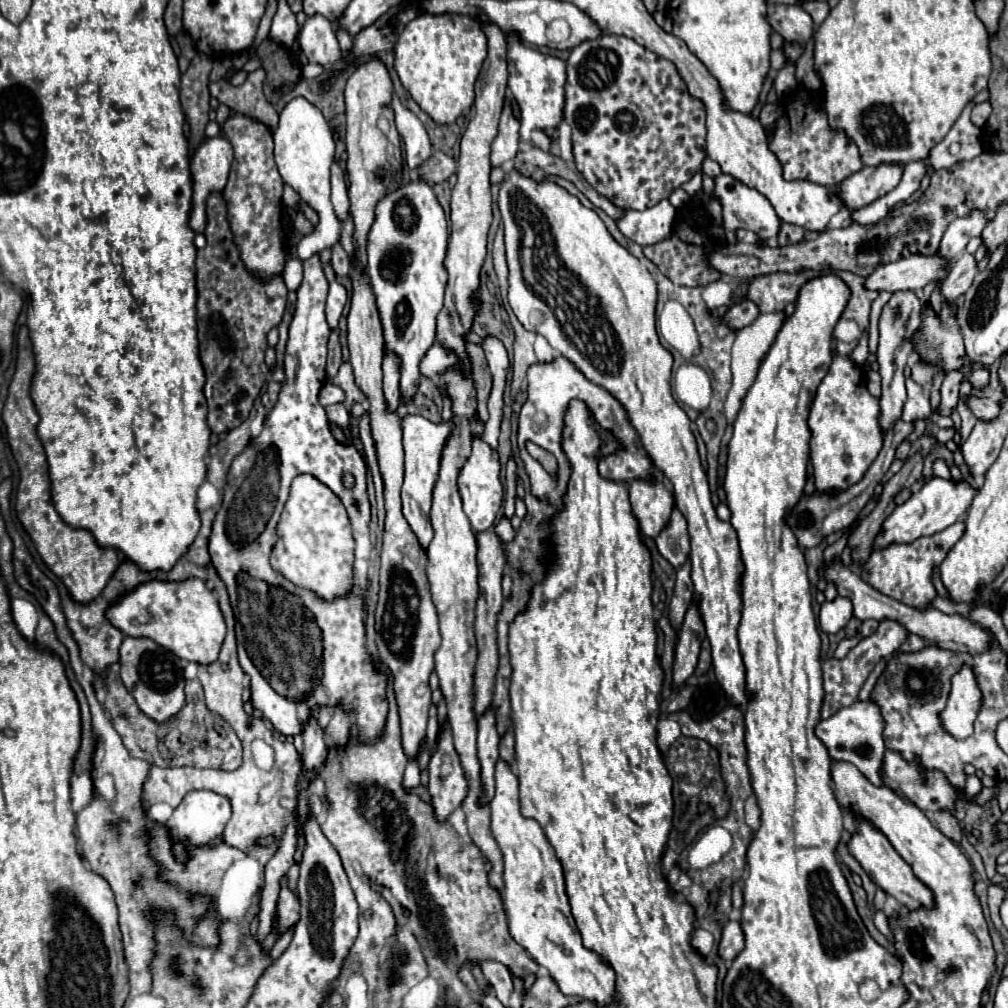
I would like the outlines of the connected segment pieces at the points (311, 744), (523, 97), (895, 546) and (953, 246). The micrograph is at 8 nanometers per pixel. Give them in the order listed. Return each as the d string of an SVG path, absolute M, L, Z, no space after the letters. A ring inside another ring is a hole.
M316 713L310 715L310 719L308 719L306 729L302 731L302 735L304 735L304 753L302 753L302 759L304 759L304 767L306 767L308 779L312 779L312 771L316 767L320 767L322 761L324 761L324 757L326 757L324 729L318 725Z
M516 33L506 35L508 41L508 87L522 109L520 119L520 139L530 141L534 129L546 131L548 127L558 127L564 111L564 83L566 83L566 63L558 57L540 53L538 49L526 47Z
M964 519L956 521L954 525L946 527L940 533L934 533L930 537L920 537L912 543L890 543L884 549L876 549L870 555L870 561L866 561L866 569L858 573L866 583L870 583L876 591L910 605L914 609L930 609L930 603L936 599L936 587L932 583L934 569L940 567L944 557L950 553L950 549L960 541L964 535L966 523Z
M970 213L968 217L954 219L940 241L938 253L942 257L958 257L968 245L968 241L972 237L978 237L984 227L986 227L986 217L982 217L982 213Z

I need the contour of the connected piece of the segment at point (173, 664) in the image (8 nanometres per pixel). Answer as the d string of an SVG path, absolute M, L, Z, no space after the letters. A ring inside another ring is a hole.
M124 637L120 647L120 677L130 691L130 695L136 699L138 707L150 715L156 721L166 721L174 713L178 713L184 705L184 669L186 661L170 653L168 649L156 645L152 639L136 639L136 637Z

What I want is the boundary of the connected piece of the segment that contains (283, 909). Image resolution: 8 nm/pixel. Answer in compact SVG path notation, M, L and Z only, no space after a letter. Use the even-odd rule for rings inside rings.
M282 879L282 891L280 891L280 901L278 901L278 923L276 923L276 931L282 933L286 931L290 925L298 923L298 911L300 911L300 903L298 897L288 889L286 879Z

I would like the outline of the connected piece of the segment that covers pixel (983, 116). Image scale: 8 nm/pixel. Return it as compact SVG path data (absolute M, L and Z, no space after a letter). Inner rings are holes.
M988 101L974 105L974 109L972 109L972 123L976 127L984 127L988 117L990 117L990 103Z

